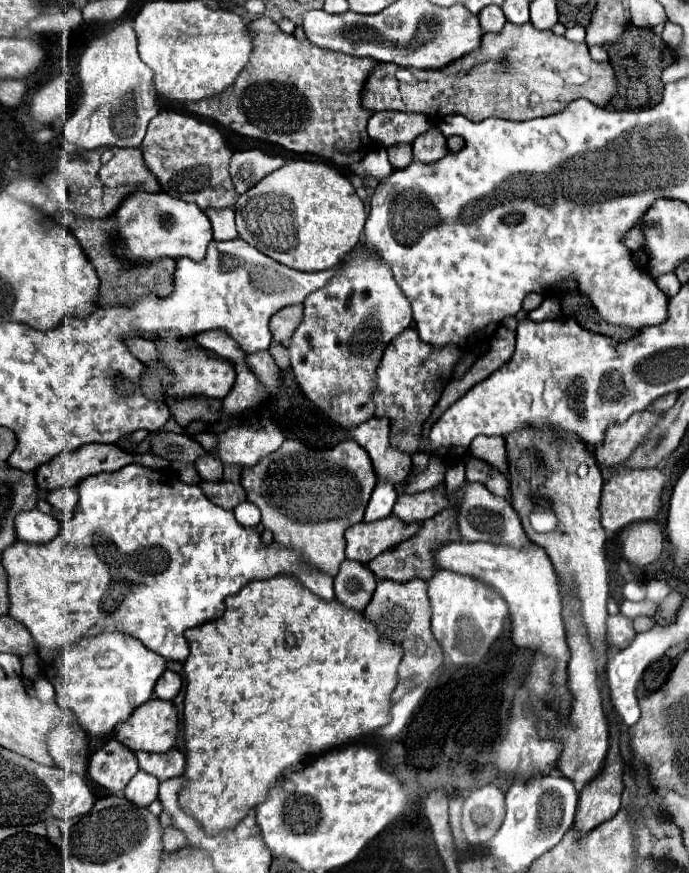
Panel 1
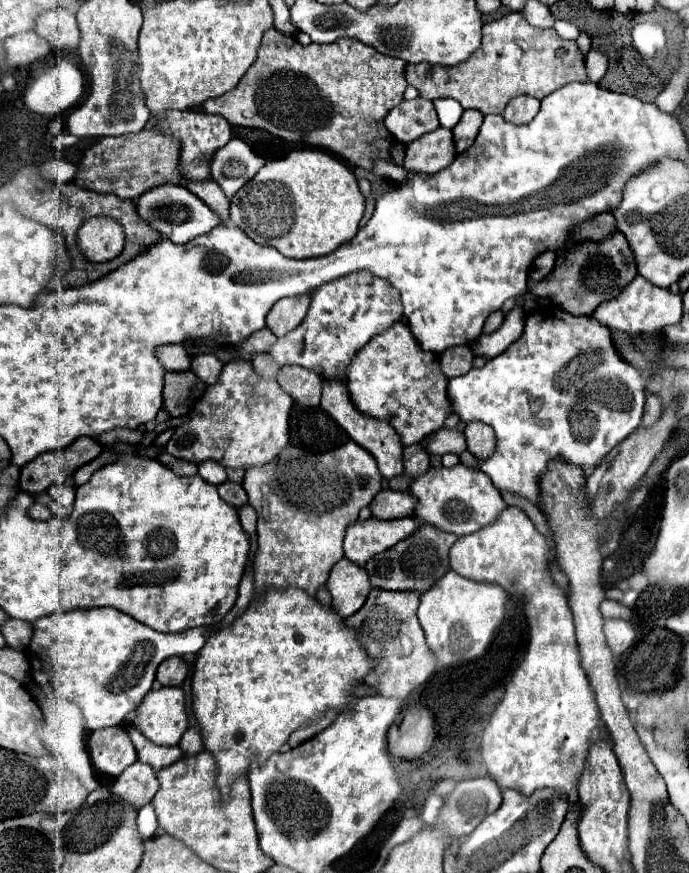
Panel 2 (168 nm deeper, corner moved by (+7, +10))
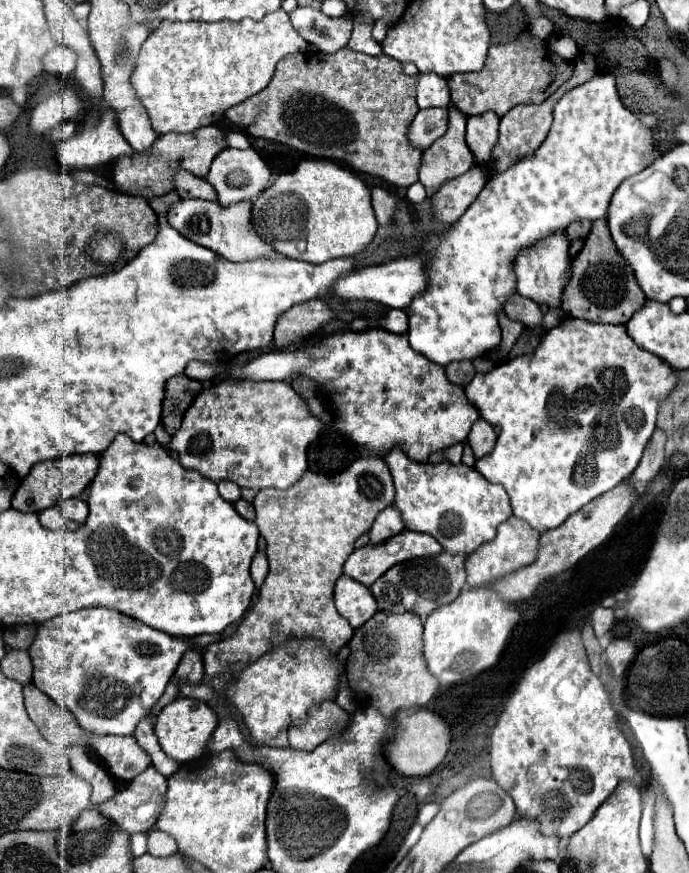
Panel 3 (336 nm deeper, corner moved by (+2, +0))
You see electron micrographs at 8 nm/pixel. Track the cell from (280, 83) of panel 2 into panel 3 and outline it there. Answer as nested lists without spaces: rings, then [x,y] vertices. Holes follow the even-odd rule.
[[[342,48],[326,56],[298,54],[280,60],[268,88],[244,100],[240,106],[232,106],[230,110],[226,110],[226,120],[254,138],[276,140],[316,158],[340,160],[350,164],[356,172],[374,174],[394,186],[408,188],[418,180],[418,170],[422,162],[422,150],[412,146],[408,140],[408,128],[418,112],[416,84],[418,78],[406,76],[402,72],[402,64],[386,54],[366,56],[350,48]]]

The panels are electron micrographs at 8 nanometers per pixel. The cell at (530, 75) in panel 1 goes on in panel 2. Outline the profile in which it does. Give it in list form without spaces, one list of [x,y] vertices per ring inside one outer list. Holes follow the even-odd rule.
[[[511,12],[499,20],[483,24],[481,46],[463,64],[433,66],[407,64],[405,80],[419,90],[421,98],[453,98],[465,110],[475,108],[481,114],[503,114],[503,108],[515,96],[533,96],[543,100],[547,94],[569,82],[585,82],[585,56],[579,52],[575,40],[563,40],[553,28],[535,28],[523,14]]]

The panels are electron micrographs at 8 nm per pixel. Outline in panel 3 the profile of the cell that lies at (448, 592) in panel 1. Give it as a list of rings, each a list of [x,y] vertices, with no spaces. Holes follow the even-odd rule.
[[[488,588],[462,590],[452,604],[434,610],[424,624],[424,658],[428,670],[442,686],[454,686],[492,668],[518,620],[520,614],[496,592]]]

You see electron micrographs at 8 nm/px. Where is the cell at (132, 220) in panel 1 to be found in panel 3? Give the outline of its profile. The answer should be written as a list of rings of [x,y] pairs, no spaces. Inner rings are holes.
[[[180,200],[178,204],[170,206],[168,210],[168,222],[186,238],[192,242],[210,248],[212,252],[220,254],[226,260],[232,262],[244,262],[244,260],[260,260],[260,258],[280,258],[280,254],[264,242],[252,224],[252,200],[236,202],[234,206],[220,206],[218,202],[210,200]]]

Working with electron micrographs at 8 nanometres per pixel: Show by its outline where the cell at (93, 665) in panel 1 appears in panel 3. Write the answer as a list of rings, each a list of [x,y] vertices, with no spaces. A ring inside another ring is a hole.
[[[82,608],[64,616],[50,618],[38,626],[36,640],[30,646],[30,656],[34,664],[32,682],[50,696],[58,706],[70,710],[78,724],[94,734],[118,734],[130,736],[144,714],[150,714],[152,706],[164,694],[168,680],[174,676],[176,666],[186,650],[194,648],[182,638],[168,636],[156,628],[142,624],[112,608]]]

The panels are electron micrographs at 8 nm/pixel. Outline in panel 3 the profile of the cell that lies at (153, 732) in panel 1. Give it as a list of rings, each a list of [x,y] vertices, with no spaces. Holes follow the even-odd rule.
[[[178,698],[160,712],[154,730],[160,740],[162,750],[170,758],[174,758],[176,762],[182,764],[182,762],[200,758],[206,752],[208,740],[212,738],[212,732],[216,730],[216,726],[218,726],[218,716],[208,704],[204,704],[200,700],[190,700],[190,698]]]

